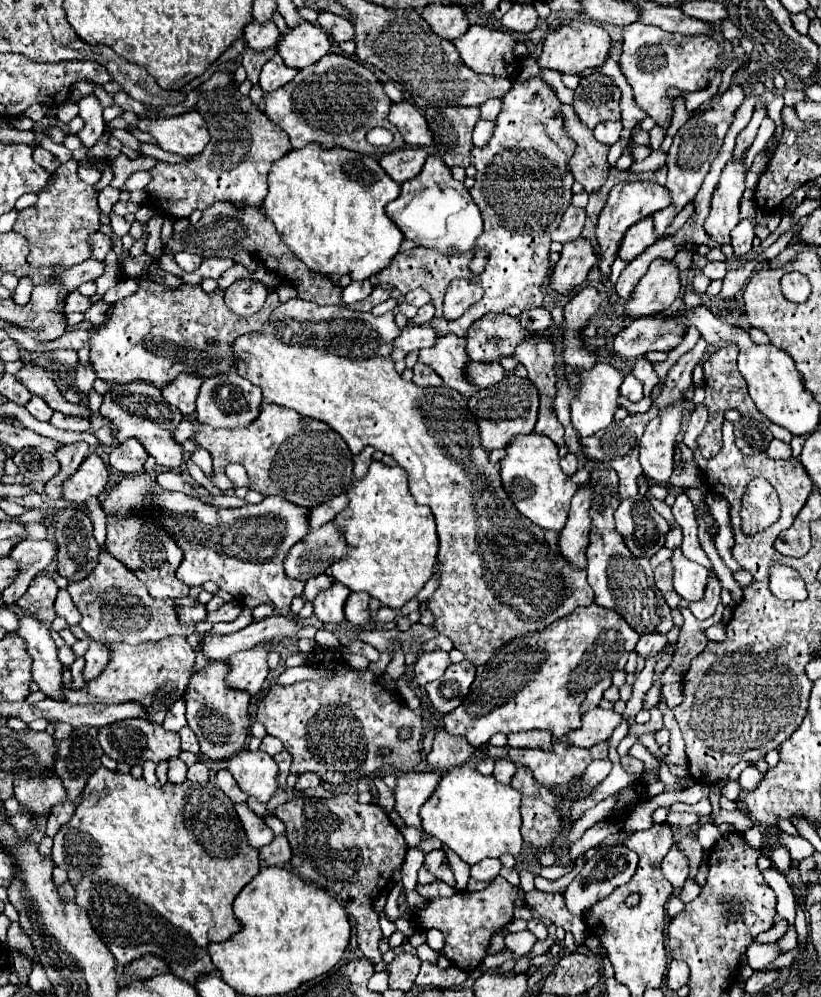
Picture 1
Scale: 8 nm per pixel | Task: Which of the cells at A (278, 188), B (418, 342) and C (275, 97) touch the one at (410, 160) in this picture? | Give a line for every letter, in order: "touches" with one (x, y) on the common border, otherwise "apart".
A: touches (387, 173)
B: apart
C: touches (392, 151)

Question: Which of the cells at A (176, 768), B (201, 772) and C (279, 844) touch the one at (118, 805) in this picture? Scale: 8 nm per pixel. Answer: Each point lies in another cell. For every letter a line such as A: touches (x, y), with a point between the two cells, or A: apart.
A: touches (175, 783)
B: touches (198, 782)
C: touches (259, 857)

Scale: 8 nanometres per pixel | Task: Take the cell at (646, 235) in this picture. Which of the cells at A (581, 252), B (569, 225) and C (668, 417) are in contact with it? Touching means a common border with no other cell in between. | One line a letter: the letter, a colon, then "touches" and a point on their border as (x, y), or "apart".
A: apart
B: apart
C: apart

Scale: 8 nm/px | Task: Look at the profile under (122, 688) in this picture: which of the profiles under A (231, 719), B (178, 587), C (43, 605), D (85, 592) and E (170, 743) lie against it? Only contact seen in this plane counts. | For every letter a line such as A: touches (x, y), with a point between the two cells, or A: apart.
A: touches (187, 683)
B: apart
C: apart
D: touches (148, 642)
E: touches (151, 722)

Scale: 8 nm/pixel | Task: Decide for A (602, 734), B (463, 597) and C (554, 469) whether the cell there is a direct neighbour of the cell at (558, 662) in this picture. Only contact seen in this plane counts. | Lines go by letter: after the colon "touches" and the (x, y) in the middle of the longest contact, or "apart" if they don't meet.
A: touches (581, 722)
B: touches (533, 631)
C: apart

